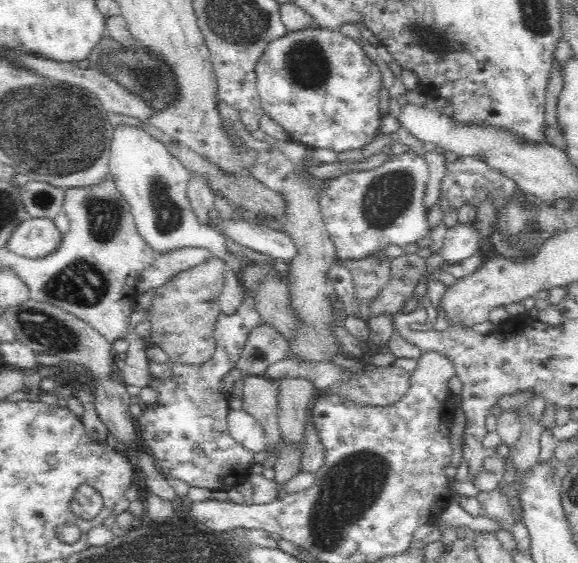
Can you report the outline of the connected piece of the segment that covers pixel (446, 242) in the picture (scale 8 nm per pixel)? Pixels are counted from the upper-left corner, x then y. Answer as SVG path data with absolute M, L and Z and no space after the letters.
M456 223L445 233L440 250L442 264L446 264L446 267L460 264L478 251L478 241L479 235L473 225Z

